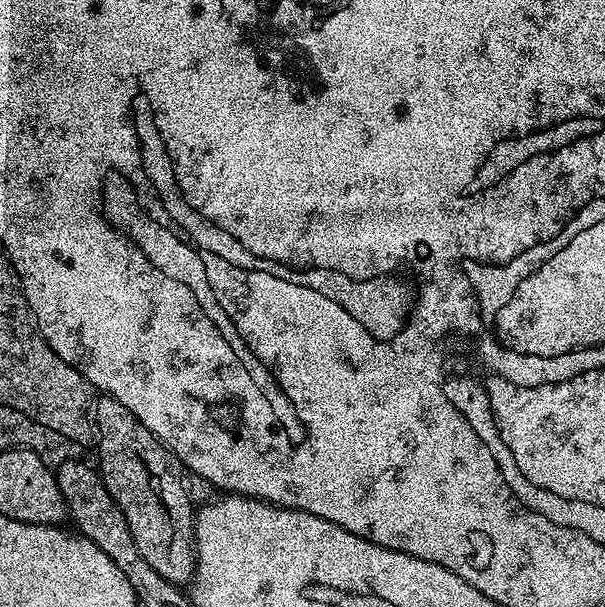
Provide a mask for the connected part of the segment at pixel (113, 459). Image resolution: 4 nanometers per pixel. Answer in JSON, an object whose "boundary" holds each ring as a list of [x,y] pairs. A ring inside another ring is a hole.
{"boundary":[[[101,394],[94,403],[96,420],[95,434],[100,434],[98,457],[104,461],[108,483],[106,489],[117,502],[118,509],[125,515],[126,525],[133,535],[138,553],[149,562],[166,581],[184,585],[193,578],[196,570],[196,545],[194,542],[194,504],[182,489],[181,468],[174,462],[174,456],[126,405],[119,403],[112,395]]]}

